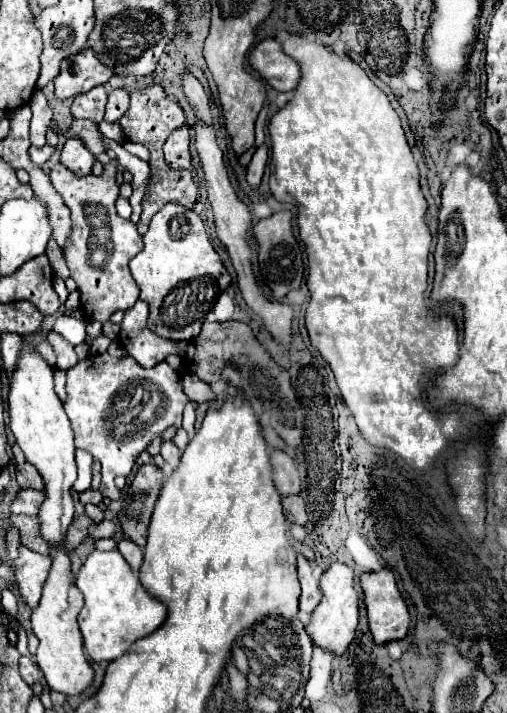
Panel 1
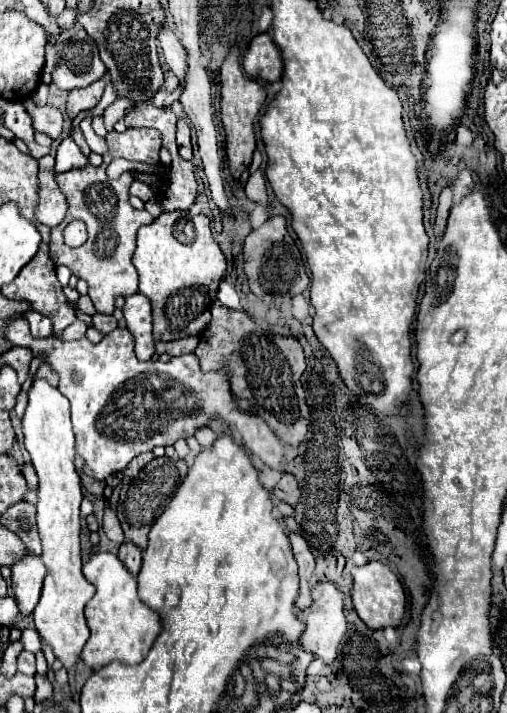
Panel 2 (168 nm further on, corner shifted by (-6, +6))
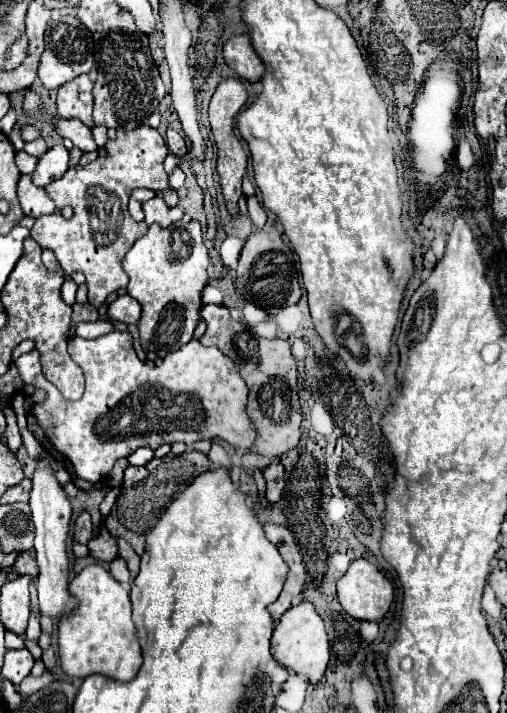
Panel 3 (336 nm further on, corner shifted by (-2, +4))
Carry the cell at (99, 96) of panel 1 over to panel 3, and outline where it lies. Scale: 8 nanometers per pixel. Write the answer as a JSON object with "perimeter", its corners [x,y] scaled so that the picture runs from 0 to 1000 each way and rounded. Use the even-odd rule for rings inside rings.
{"perimeter":[[[170,104],[150,107],[146,112],[134,112],[130,118],[122,118],[122,123],[114,123],[114,137],[110,137],[114,160],[122,165],[154,165],[174,180],[185,180],[181,123],[185,123],[185,115]]]}

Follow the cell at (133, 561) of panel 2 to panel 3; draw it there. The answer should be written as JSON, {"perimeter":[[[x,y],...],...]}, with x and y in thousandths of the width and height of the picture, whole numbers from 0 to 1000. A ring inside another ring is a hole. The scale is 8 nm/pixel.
{"perimeter":[[[245,783],[221,785],[217,794],[213,794],[213,799],[217,799],[217,805],[225,808],[225,813],[233,813],[237,819],[249,822],[249,819],[256,816],[256,802],[252,802],[252,794],[249,794],[249,785],[245,785]]]}

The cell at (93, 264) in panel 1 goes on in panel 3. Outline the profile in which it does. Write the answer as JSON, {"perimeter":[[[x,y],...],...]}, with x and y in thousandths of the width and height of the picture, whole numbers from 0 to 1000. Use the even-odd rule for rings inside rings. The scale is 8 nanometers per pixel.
{"perimeter":[[[276,177],[260,185],[233,182],[229,196],[193,210],[193,222],[174,233],[138,236],[118,252],[99,255],[87,266],[107,281],[110,297],[71,309],[63,320],[63,334],[110,356],[130,384],[158,379],[170,387],[174,421],[197,429],[213,412],[233,410],[252,401],[252,387],[241,379],[241,362],[260,348],[260,342],[288,328],[288,311],[268,311],[254,300],[252,283],[264,264],[327,266],[331,244],[323,241],[323,222],[331,208],[312,182],[296,177]],[[138,289],[146,303],[126,306],[118,295]]]}

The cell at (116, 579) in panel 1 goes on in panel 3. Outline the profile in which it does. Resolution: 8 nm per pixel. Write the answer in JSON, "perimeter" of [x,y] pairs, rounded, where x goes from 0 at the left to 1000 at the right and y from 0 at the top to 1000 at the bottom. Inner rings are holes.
{"perimeter":[[[178,791],[142,811],[138,833],[154,842],[154,850],[114,870],[114,917],[122,942],[142,951],[201,945],[229,957],[256,957],[280,934],[280,912],[256,864],[252,827],[221,811],[209,794]]]}

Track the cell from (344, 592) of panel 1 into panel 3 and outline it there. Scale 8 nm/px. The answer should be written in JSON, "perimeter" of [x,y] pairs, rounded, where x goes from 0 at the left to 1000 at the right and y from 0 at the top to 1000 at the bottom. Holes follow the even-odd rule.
{"perimeter":[[[592,844],[576,850],[552,867],[552,872],[536,886],[536,920],[540,926],[548,926],[552,934],[560,934],[580,945],[600,948],[615,959],[623,959],[639,948],[643,931],[651,926],[651,900],[647,900],[643,878],[611,844]]]}

